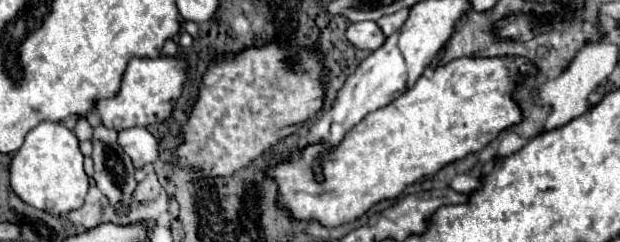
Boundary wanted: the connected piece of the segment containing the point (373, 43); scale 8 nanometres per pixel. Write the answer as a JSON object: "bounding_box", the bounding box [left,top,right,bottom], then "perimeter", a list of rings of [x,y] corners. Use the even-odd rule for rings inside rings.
{"bounding_box":[344,21,386,51],"perimeter":[[[366,21],[366,23],[352,23],[352,25],[348,25],[346,31],[344,31],[344,39],[354,49],[376,51],[384,43],[386,37],[380,33],[376,23]]]}

